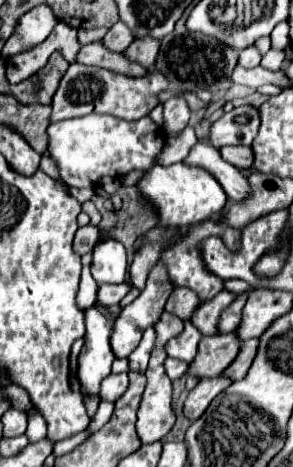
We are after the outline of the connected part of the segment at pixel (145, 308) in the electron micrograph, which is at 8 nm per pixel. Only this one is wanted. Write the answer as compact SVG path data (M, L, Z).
M160 264L154 266L150 270L146 288L132 304L128 304L120 312L120 316L114 322L110 344L118 358L128 358L130 352L138 346L144 328L159 320L172 290L174 286L170 284L166 270Z

